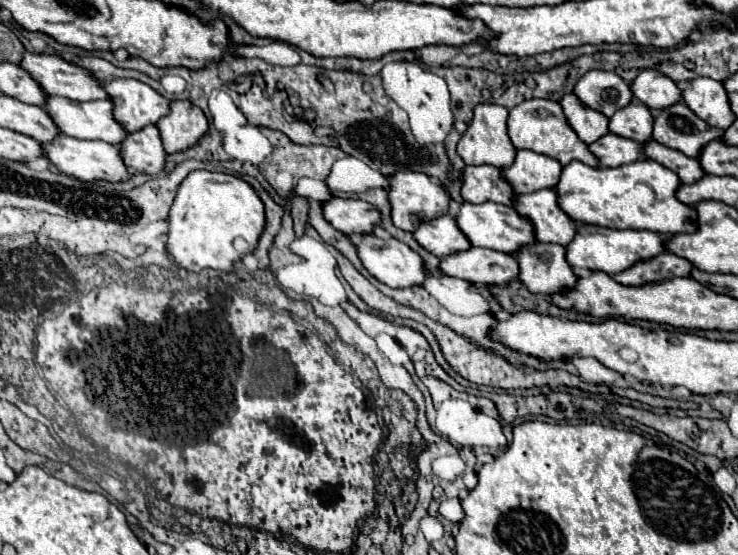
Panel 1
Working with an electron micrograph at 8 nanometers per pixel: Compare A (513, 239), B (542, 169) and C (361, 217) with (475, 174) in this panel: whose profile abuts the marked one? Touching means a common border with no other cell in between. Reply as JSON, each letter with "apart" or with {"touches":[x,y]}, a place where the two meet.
{"A":{"touches":[487,201]},"B":{"touches":[506,181]},"C":"apart"}

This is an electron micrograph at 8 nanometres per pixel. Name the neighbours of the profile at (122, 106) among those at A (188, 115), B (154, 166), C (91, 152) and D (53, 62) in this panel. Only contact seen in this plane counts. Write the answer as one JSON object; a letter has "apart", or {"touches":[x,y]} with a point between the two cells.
{"A":{"touches":[165,113]},"B":{"touches":[142,127]},"C":"apart","D":{"touches":[104,90]}}

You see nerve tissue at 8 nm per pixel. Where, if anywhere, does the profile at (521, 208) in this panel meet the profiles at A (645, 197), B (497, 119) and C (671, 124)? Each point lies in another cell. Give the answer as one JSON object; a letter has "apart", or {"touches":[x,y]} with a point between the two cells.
{"A":{"touches":[560,207]},"B":"apart","C":"apart"}

